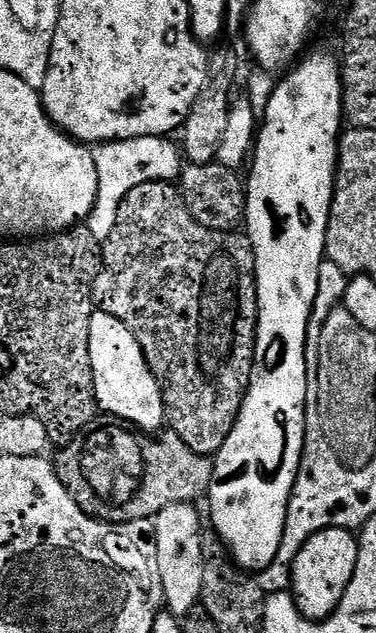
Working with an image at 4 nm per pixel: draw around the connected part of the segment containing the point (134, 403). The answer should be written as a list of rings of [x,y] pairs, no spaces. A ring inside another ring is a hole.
[[[94,309],[91,316],[89,351],[98,407],[106,415],[121,418],[142,432],[160,431],[167,422],[161,386],[151,372],[139,348],[139,340],[135,340],[131,328],[127,328],[123,320],[115,320],[115,316]]]

